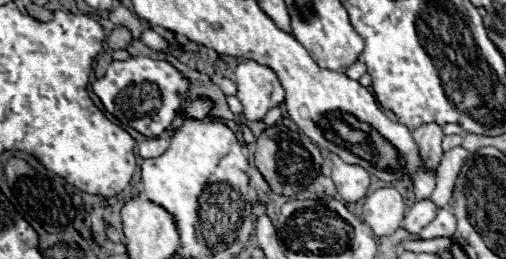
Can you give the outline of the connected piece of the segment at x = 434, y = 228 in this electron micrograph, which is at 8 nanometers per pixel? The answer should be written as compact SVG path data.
M442 208L438 212L438 216L420 232L420 238L422 240L430 240L430 238L438 238L438 236L446 236L446 238L452 238L456 230L456 218L450 210Z

